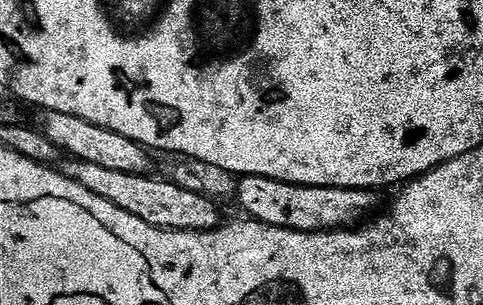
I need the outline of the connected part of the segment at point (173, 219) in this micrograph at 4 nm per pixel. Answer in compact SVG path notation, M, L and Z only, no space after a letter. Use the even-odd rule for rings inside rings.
M65 159L62 165L64 175L78 182L78 186L86 186L98 198L106 198L106 202L114 202L128 214L134 214L136 218L142 218L144 222L150 222L152 226L180 229L183 232L205 232L211 228L219 228L222 223L220 212L216 209L217 201L201 192L191 192L182 189L168 178L155 180L155 175L135 176L134 174L122 174L119 170L106 170L103 166L97 166L94 162L82 162L81 160Z

